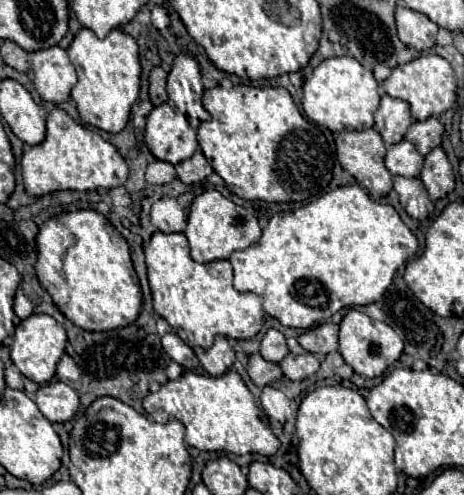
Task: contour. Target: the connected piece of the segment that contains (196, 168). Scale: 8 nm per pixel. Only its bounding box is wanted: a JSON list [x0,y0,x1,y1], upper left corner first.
[175,151,213,185]

